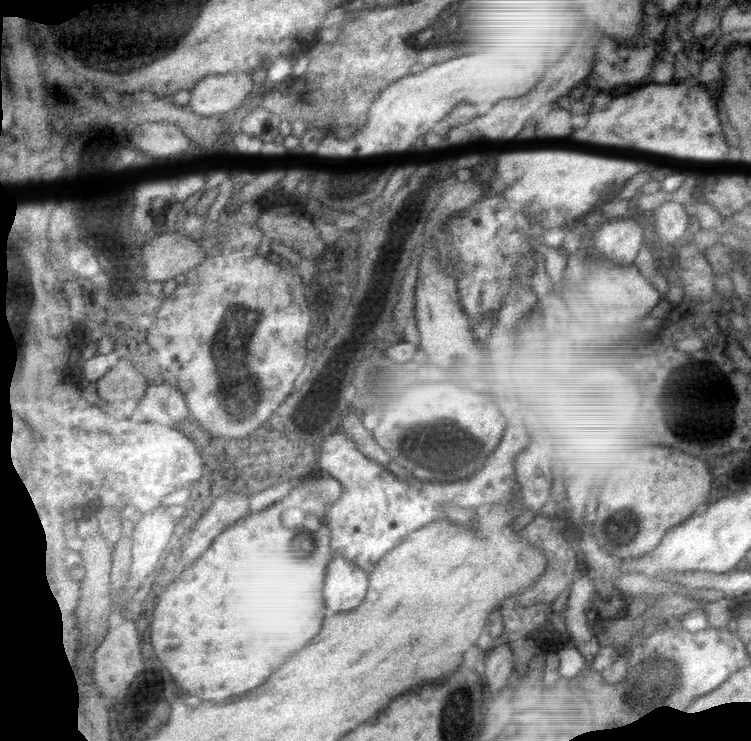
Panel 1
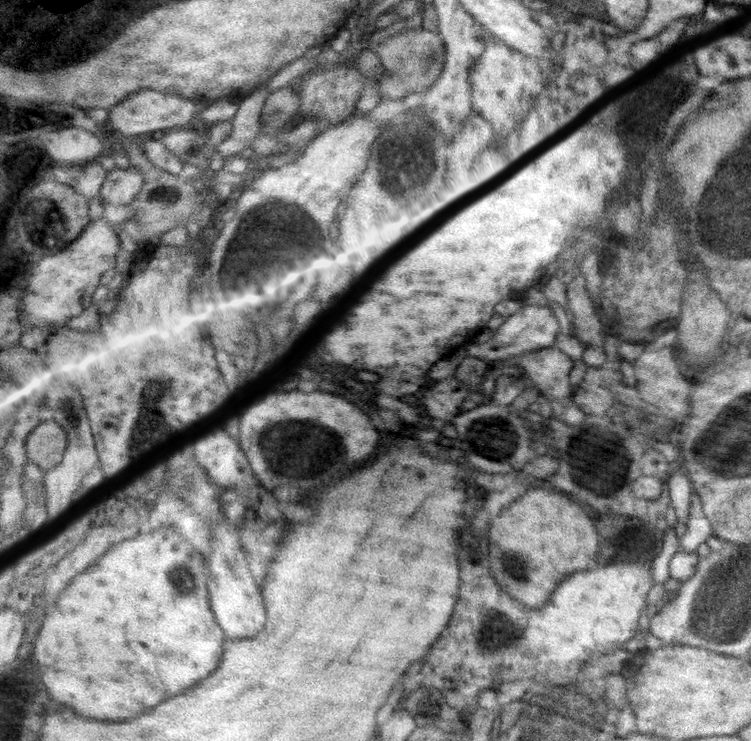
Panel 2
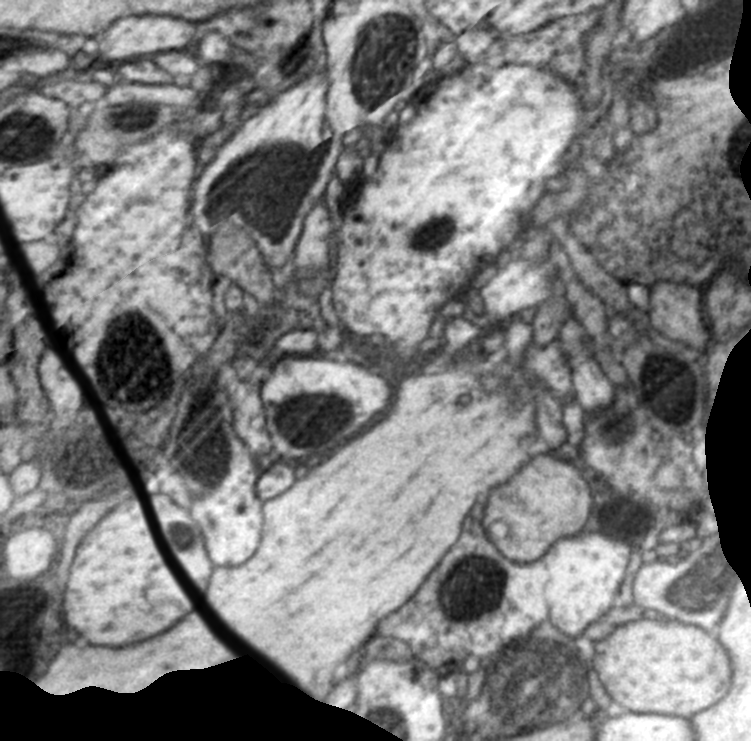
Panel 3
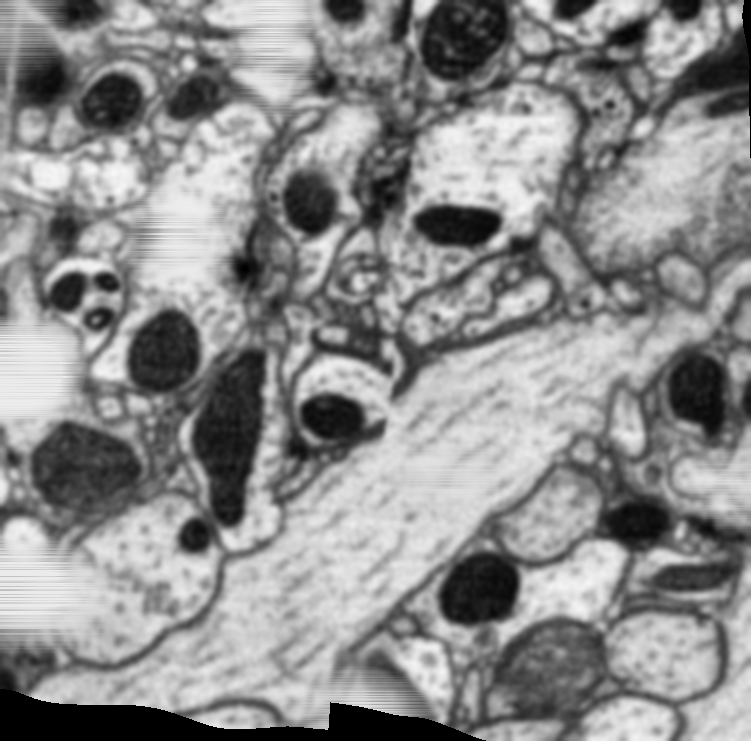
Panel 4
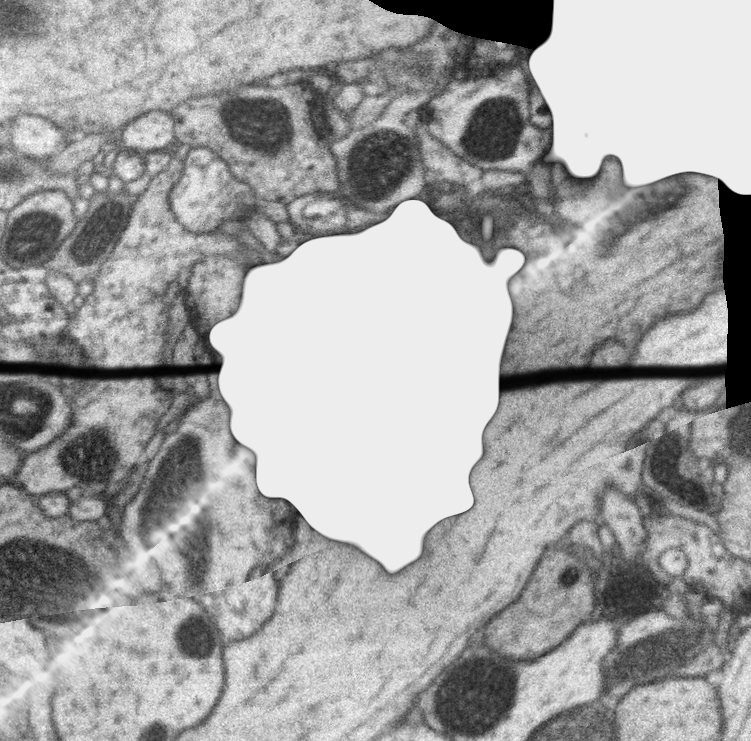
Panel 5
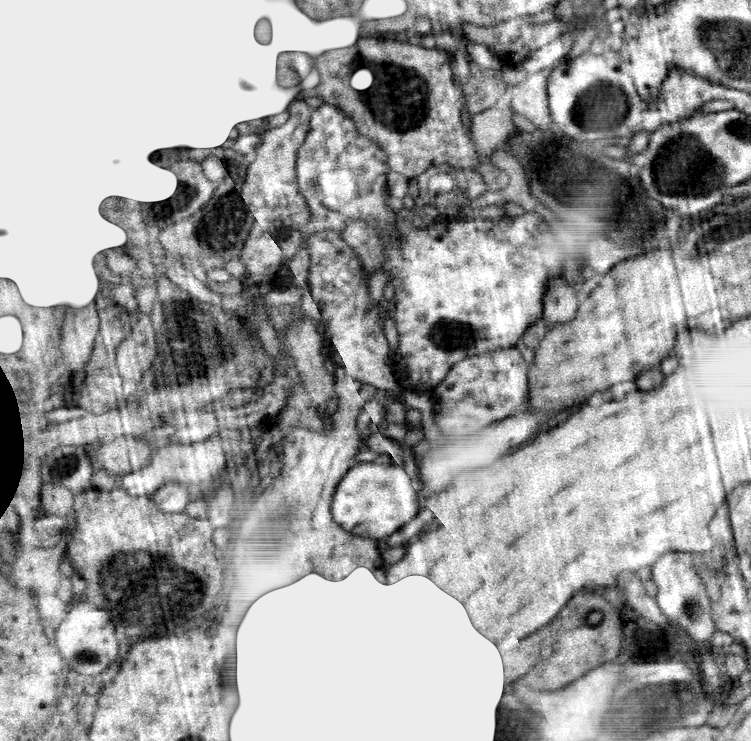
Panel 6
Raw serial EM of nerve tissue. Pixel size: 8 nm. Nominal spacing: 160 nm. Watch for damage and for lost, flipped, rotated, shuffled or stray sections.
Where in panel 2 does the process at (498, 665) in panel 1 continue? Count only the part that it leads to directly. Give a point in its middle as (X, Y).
(396, 733)

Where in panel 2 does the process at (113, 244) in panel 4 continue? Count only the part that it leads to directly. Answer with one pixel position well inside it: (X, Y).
(66, 349)

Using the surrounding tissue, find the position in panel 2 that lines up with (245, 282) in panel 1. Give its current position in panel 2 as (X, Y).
(167, 347)

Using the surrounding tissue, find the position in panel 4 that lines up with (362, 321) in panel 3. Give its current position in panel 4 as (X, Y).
(404, 294)

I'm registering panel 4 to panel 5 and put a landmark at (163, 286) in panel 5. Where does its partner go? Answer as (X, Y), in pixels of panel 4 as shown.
(245, 170)

